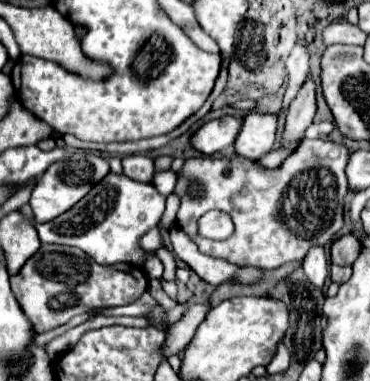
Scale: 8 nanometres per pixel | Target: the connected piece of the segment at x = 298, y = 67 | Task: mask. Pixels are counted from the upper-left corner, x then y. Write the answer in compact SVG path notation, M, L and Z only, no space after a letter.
M297 43L295 49L291 51L291 55L287 59L287 71L289 71L289 85L285 91L283 107L289 107L293 97L297 95L299 87L303 85L303 77L307 77L307 73L309 73L309 51L303 43Z

